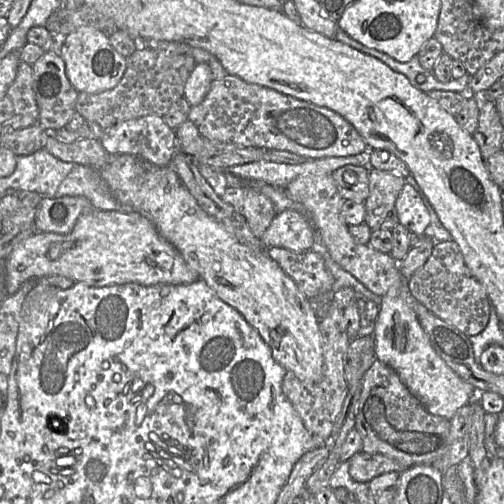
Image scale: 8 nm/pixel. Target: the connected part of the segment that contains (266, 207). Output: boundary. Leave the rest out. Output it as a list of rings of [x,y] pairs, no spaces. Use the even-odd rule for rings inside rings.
[[[249,186],[228,187],[222,199],[246,219],[252,233],[260,239],[277,215],[272,201]]]

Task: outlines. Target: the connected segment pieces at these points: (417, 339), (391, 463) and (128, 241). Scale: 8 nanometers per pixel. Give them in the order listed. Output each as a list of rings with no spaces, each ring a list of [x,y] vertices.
[[[403,277],[402,291],[400,287],[392,287],[381,299],[374,329],[376,357],[398,374],[404,385],[429,413],[450,420],[460,408],[474,400],[477,392],[431,346],[428,336],[406,301],[407,282]]]
[[[363,451],[350,459],[350,476],[357,482],[369,483],[375,477],[391,471],[402,472],[403,466],[393,458],[382,454],[370,454]]]
[[[94,208],[83,212],[68,234],[36,232],[20,242],[5,259],[6,294],[13,295],[30,279],[51,275],[65,276],[94,287],[126,283],[145,286],[190,284],[201,280],[145,216],[136,212]]]

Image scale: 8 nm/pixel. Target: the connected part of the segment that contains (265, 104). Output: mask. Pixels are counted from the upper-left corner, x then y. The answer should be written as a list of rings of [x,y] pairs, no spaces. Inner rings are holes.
[[[232,75],[213,80],[204,100],[190,108],[188,120],[203,137],[213,142],[284,150],[311,159],[368,151],[362,136],[338,113]]]

